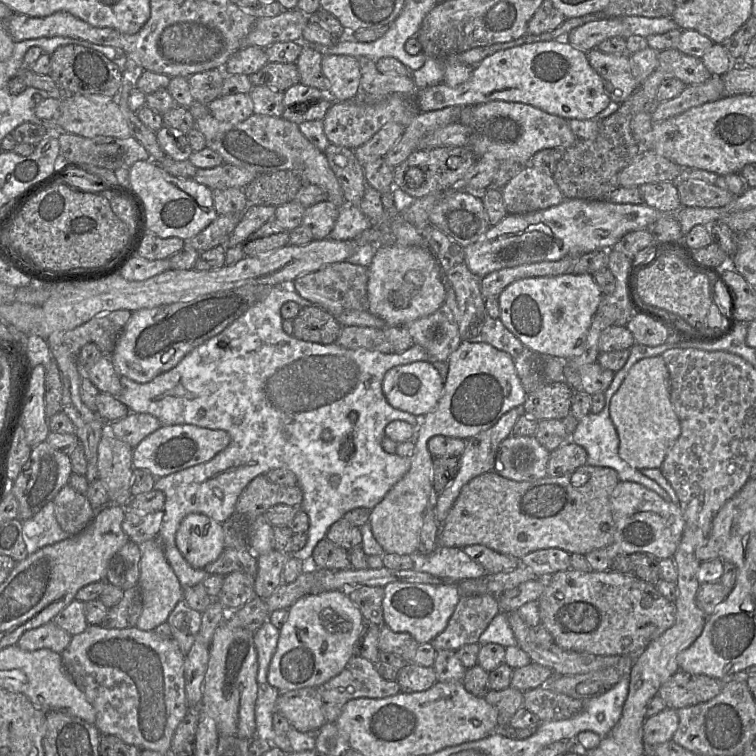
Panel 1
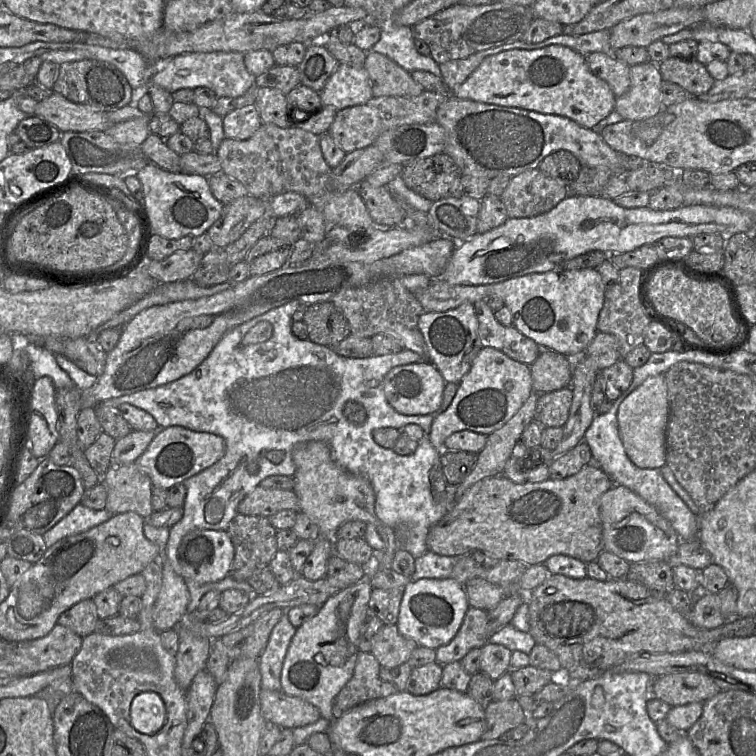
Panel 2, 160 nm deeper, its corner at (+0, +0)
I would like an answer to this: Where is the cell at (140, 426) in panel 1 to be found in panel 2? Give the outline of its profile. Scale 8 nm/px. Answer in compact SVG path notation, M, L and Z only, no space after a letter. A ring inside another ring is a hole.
M132 430L127 436L116 440L111 456L111 464L131 464L145 452L156 431Z

